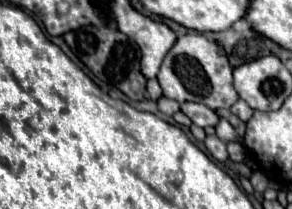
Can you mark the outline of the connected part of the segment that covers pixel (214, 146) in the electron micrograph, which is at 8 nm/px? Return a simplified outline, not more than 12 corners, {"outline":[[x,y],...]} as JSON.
{"outline":[[206,136],[204,146],[218,160],[228,158],[226,144],[216,136]]}

